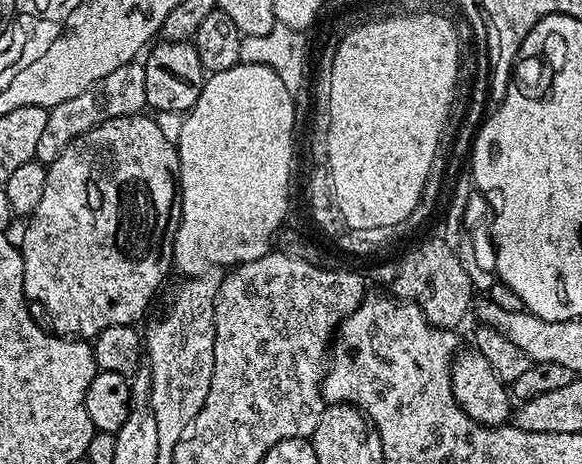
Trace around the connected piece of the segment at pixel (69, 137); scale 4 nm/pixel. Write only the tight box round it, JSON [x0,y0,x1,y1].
[36,59,147,167]

